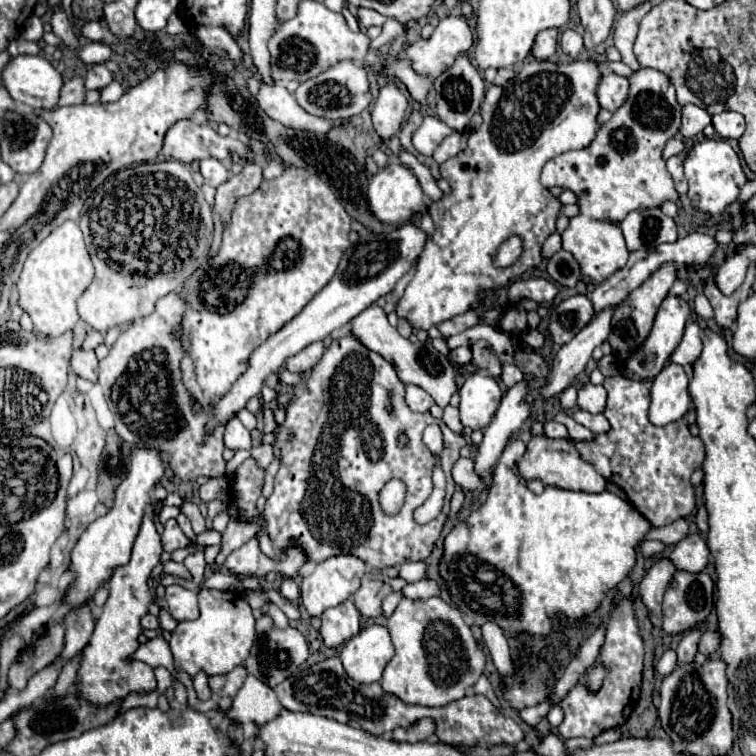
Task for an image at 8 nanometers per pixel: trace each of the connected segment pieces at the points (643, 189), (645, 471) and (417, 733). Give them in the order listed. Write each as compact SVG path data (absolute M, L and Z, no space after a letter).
M639 69L629 79L631 89L629 97L623 107L619 107L611 121L601 125L595 141L581 151L567 151L551 161L541 171L541 183L543 187L555 187L563 185L565 189L571 189L579 197L579 215L569 219L569 227L563 231L563 249L573 253L577 259L581 273L591 277L593 283L603 283L613 271L623 267L627 263L627 247L621 235L621 229L617 225L611 225L613 221L625 219L629 211L643 209L643 207L659 207L663 201L677 201L677 191L673 187L673 179L665 167L665 161L661 157L661 151L665 143L679 131L681 125L681 105L675 99L675 89L667 75L661 71L651 69Z
M621 375L607 377L603 383L607 395L607 407L605 417L611 425L607 433L599 433L589 441L573 441L575 449L579 451L581 459L591 463L599 475L603 475L607 481L615 483L625 491L629 501L655 525L669 525L677 519L685 519L695 511L695 489L691 485L691 473L703 465L705 459L705 445L699 437L691 435L685 421L675 421L663 427L655 427L647 419L647 407L649 407L649 387L641 381L627 379Z
M421 719L421 721L417 721L415 725L411 725L411 727L407 727L407 729L403 729L403 727L399 727L399 729L395 729L393 731L393 739L395 741L407 741L407 743L415 743L415 741L425 741L425 739L429 739L431 735L435 735L435 721L433 719Z

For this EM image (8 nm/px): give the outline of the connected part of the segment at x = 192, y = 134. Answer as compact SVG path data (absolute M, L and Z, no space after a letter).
M191 119L177 121L163 139L161 153L165 157L177 159L181 163L193 163L205 157L215 157L219 161L227 159L229 153L241 159L251 159L253 151L249 151L239 139L233 137L219 137L217 131L209 125L197 125Z

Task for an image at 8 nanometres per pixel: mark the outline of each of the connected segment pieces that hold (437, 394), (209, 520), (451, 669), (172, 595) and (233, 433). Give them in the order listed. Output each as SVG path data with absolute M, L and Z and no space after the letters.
M371 305L367 307L363 313L359 313L353 321L351 321L351 331L357 335L357 339L371 351L377 351L383 359L387 359L391 365L395 365L399 379L405 385L417 385L421 389L425 389L433 401L439 407L447 407L451 401L451 395L457 391L457 381L455 381L455 371L449 363L449 359L445 355L441 355L431 341L425 343L411 343L409 339L403 339L395 327L389 325L385 311L379 305Z
M220 500L211 501L207 504L207 510L206 527L207 529L212 529L214 517L225 510L224 504Z
M403 597L391 615L389 633L395 645L395 655L387 663L379 683L385 693L399 697L403 703L443 707L465 697L465 691L473 687L485 671L485 651L465 625L461 611L441 597L425 601Z
M181 585L167 587L165 603L167 603L167 611L177 621L187 621L187 619L197 619L199 617L197 593L191 591L191 589L185 589Z
M233 417L225 427L225 447L233 451L251 449L251 435L237 417Z

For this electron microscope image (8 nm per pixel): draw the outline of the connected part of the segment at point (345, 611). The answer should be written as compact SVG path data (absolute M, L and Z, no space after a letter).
M353 599L343 601L337 607L329 607L321 615L321 635L327 647L337 647L357 635L361 629L361 613L355 607Z

